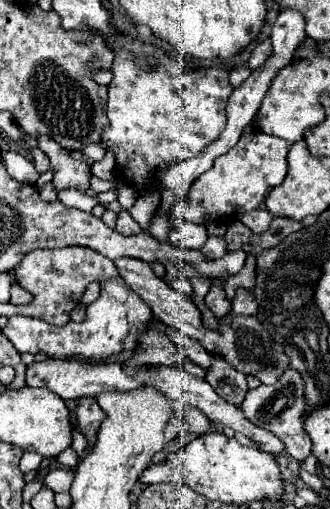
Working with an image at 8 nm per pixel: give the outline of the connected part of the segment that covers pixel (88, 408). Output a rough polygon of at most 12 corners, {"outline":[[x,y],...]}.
{"outline":[[76,398],[74,418],[88,440],[86,454],[96,444],[104,420],[96,398]]}

